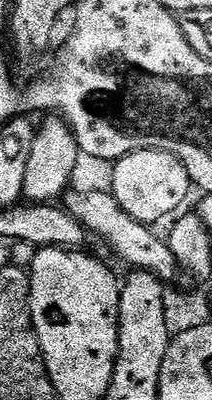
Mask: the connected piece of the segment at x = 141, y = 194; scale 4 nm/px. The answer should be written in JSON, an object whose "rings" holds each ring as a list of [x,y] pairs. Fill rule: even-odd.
{"rings":[[[161,150],[130,152],[119,158],[111,170],[112,186],[110,185],[110,193],[118,200],[118,204],[122,204],[122,208],[126,208],[126,212],[130,212],[130,216],[134,216],[134,220],[139,222],[157,224],[156,222],[162,221],[163,218],[169,217],[168,219],[171,219],[181,209],[179,206],[187,200],[188,193],[193,193],[194,190],[186,168],[182,168],[180,161],[170,152],[162,152]]]}

